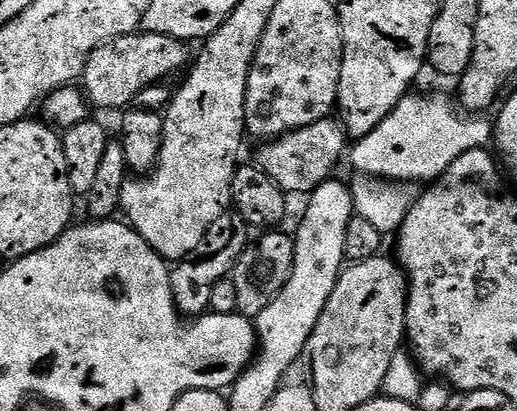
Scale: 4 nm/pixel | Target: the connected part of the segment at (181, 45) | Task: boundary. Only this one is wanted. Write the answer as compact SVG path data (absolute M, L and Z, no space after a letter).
M137 30L130 36L114 38L98 46L90 54L84 67L82 91L93 109L127 109L135 96L147 87L167 81L167 76L172 76L175 72L183 73L190 64L188 48L189 45L183 40L170 38L166 34L150 34L143 30Z

